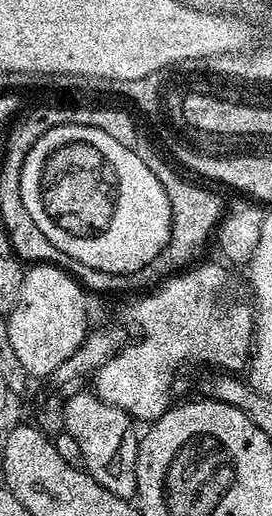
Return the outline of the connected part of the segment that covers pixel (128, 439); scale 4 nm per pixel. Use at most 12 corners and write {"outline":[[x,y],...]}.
{"outline":[[88,390],[65,399],[65,429],[107,493],[132,500],[139,431]]}

